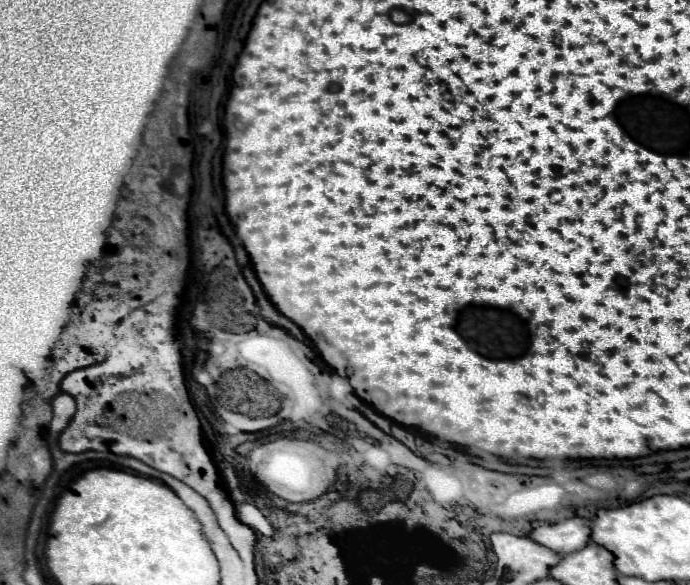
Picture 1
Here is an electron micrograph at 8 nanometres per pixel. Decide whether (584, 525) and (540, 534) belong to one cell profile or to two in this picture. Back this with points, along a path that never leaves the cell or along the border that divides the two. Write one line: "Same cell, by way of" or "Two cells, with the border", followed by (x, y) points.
Same cell, by way of (562, 529)

